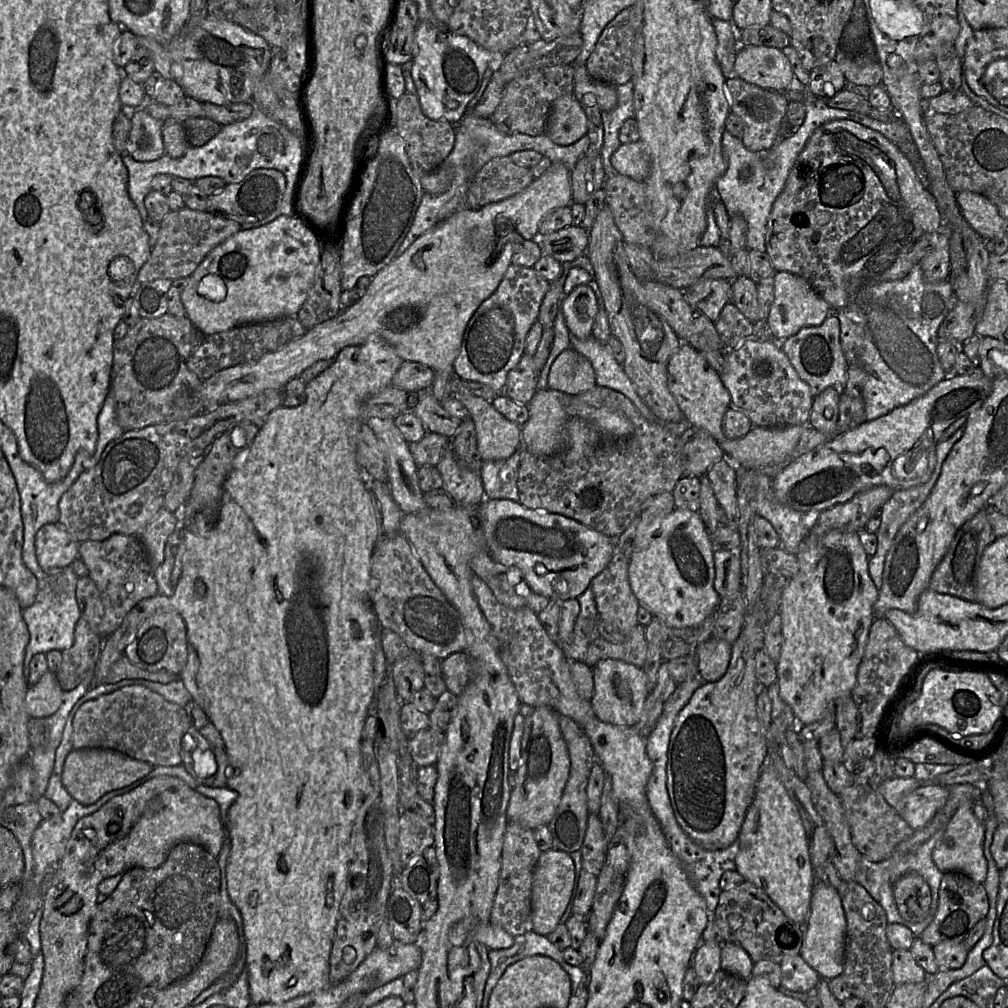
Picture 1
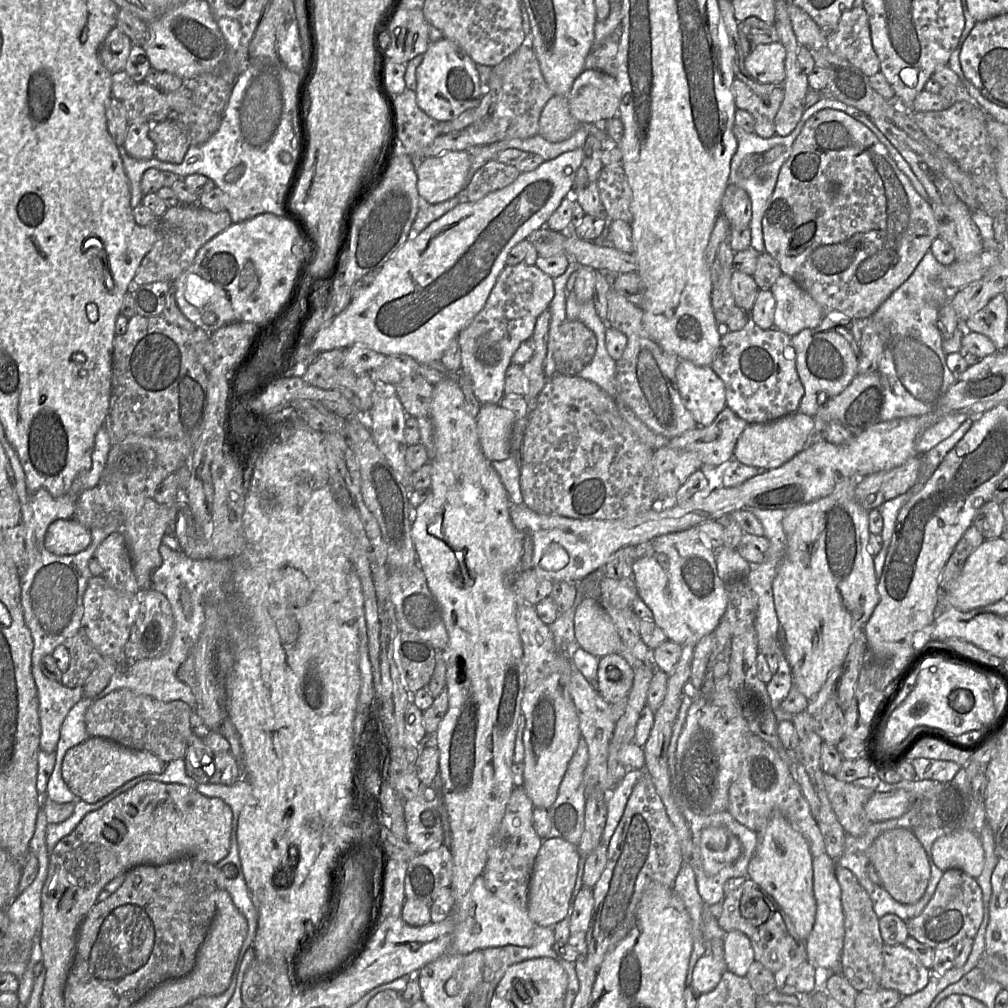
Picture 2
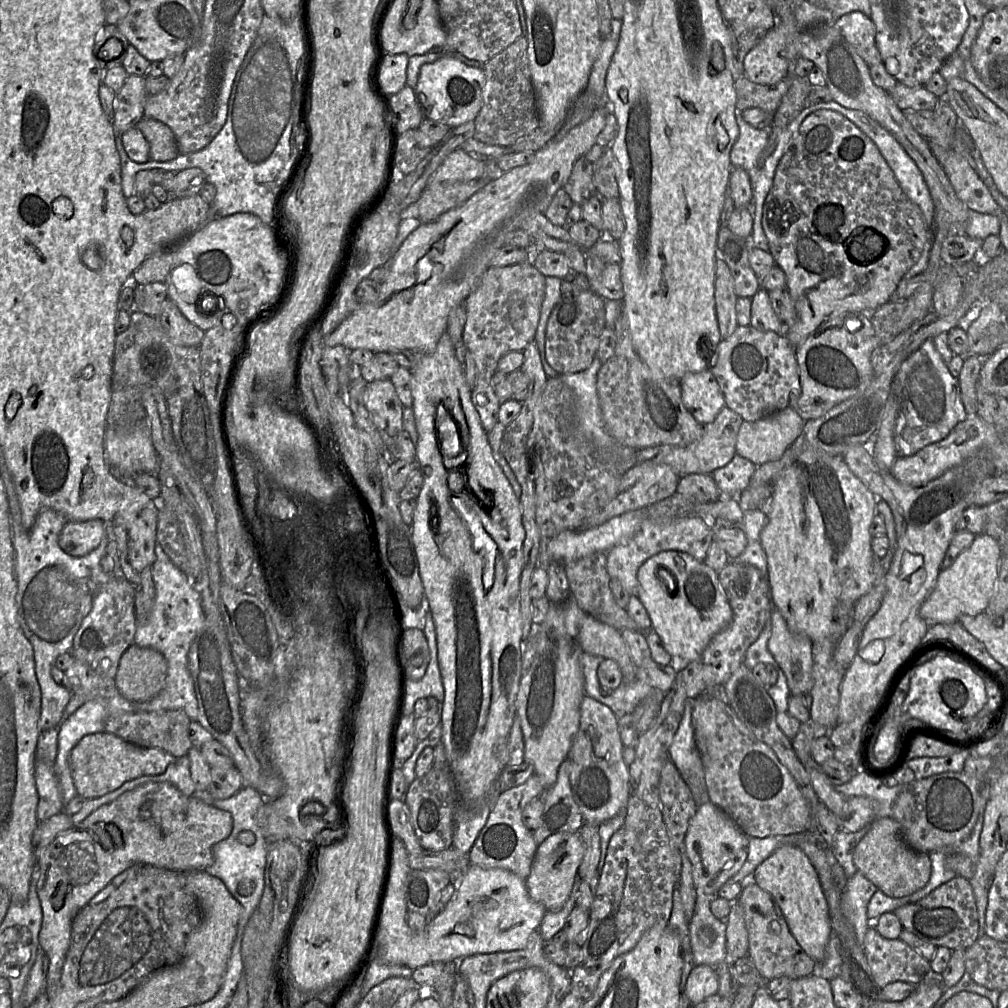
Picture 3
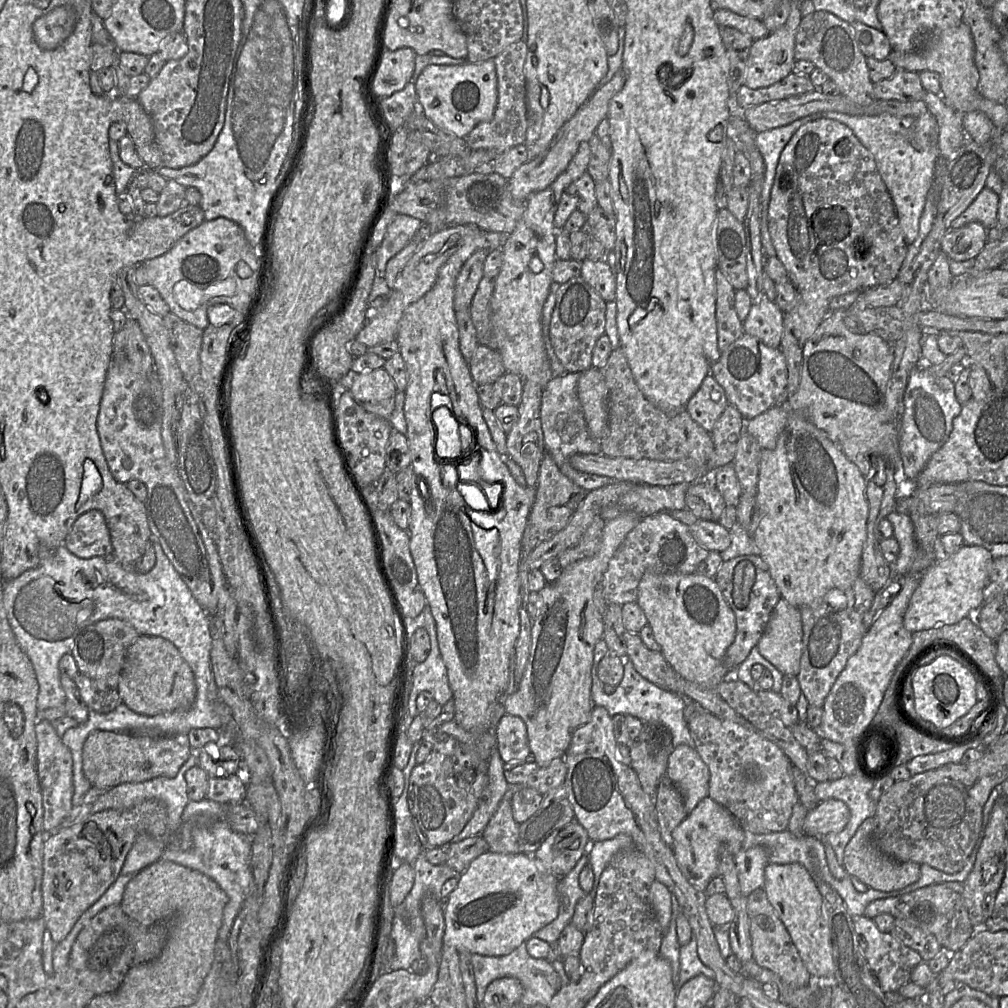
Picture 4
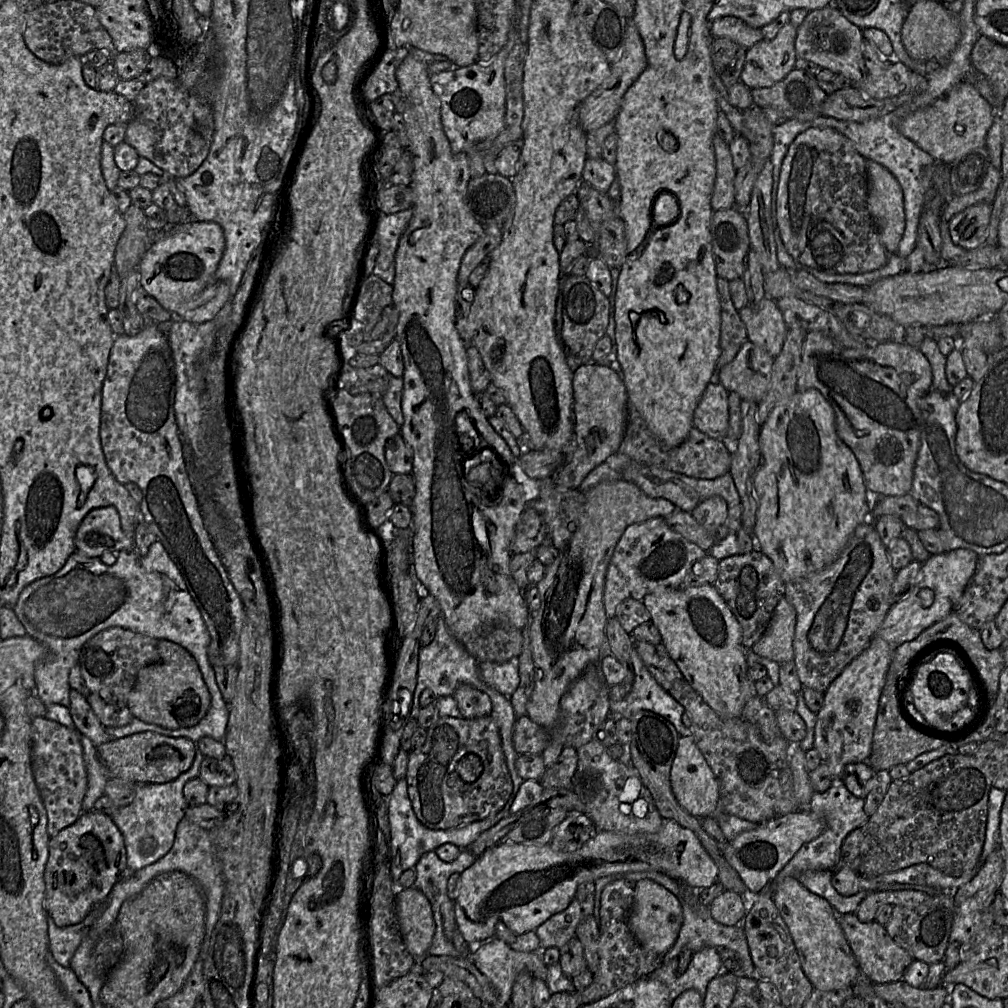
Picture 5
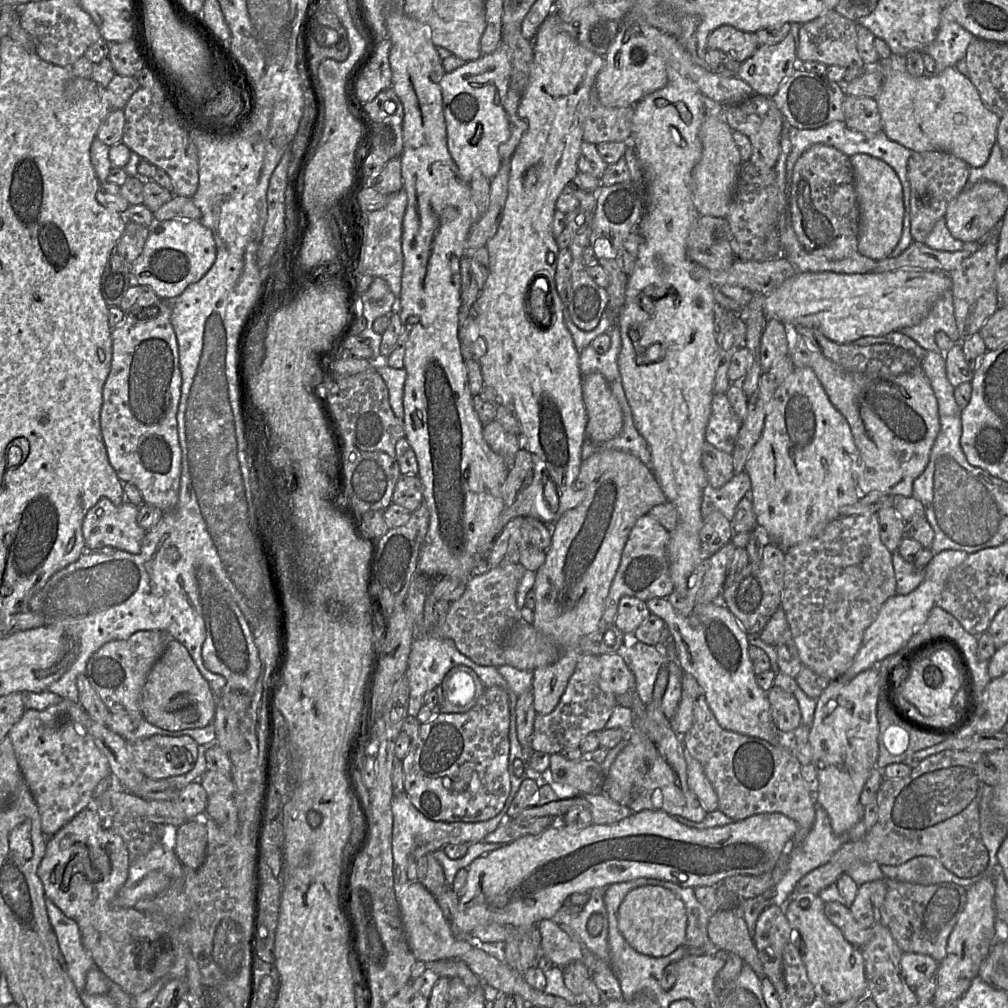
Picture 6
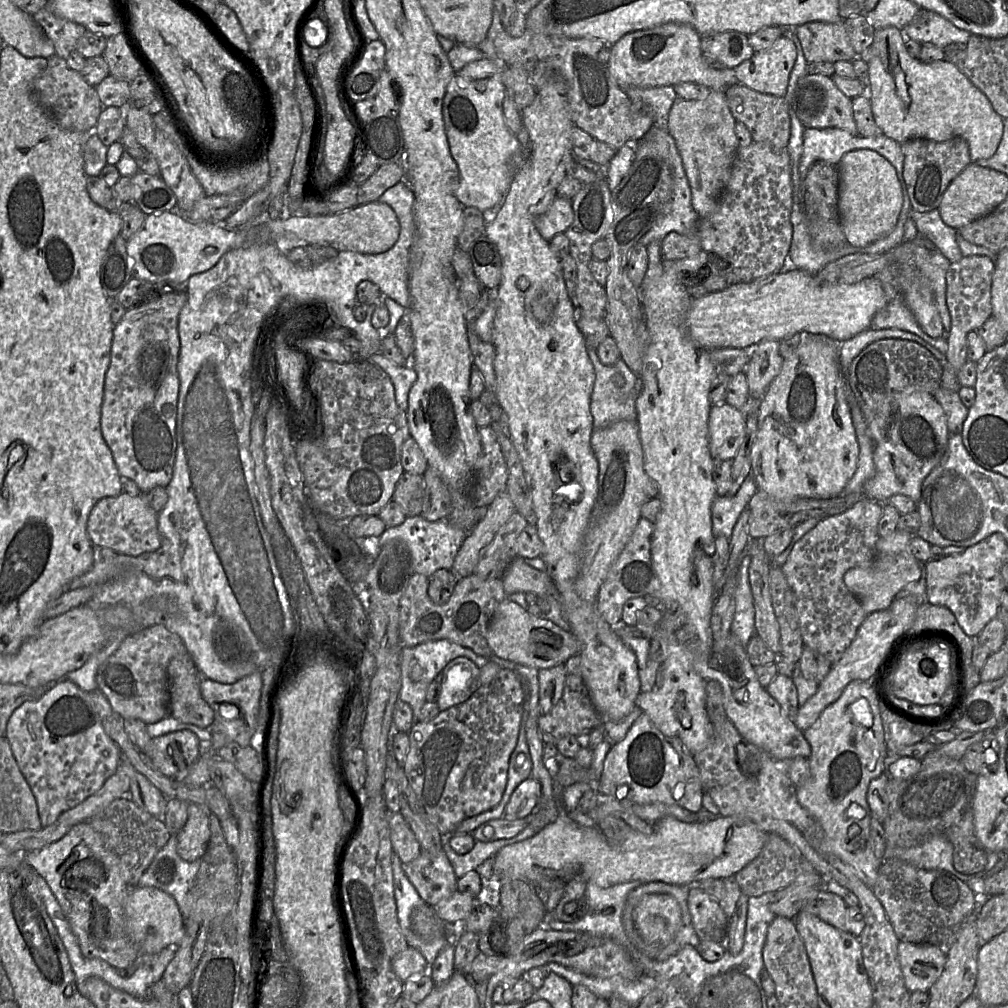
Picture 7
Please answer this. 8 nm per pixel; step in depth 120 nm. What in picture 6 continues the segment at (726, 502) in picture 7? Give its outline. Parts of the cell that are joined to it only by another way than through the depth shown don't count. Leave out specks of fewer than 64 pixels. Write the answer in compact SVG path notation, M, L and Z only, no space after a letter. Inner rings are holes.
M744 471L734 476L722 487L714 488L708 484L703 490L701 513L703 518L715 511L720 511L732 521L736 507L743 497L748 497L751 480Z

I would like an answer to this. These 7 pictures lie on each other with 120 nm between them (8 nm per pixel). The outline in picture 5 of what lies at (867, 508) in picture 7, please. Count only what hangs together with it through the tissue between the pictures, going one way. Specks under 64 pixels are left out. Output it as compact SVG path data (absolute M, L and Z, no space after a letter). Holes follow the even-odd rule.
M875 519L859 524L847 544L831 564L804 577L784 583L786 600L796 610L793 639L794 662L802 686L825 693L831 682L844 668L867 648L880 628L887 612L894 605L892 584L896 571L892 567L887 548L874 527Z

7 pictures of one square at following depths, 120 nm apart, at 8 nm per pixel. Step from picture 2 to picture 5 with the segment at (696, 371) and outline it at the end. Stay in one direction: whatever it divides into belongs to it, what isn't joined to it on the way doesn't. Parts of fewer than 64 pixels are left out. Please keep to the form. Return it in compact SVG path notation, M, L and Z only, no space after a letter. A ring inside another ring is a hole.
M714 379L706 387L695 411L693 424L707 436L726 441L729 429L728 391Z

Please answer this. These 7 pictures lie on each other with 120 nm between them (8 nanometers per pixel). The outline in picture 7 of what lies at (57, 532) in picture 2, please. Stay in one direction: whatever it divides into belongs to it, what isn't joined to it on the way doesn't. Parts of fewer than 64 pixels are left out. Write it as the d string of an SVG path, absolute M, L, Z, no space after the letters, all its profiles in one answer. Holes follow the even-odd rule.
M123 491L117 496L104 497L95 504L87 521L87 534L95 546L109 547L129 556L139 556L161 546L158 514L148 503L145 494L132 496Z

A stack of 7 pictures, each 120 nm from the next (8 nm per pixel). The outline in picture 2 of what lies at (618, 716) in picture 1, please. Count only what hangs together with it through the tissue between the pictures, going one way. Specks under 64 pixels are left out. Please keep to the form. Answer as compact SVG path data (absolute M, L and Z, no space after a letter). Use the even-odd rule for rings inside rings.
M609 654L599 659L597 691L609 704L627 699L635 677L635 670L620 654Z

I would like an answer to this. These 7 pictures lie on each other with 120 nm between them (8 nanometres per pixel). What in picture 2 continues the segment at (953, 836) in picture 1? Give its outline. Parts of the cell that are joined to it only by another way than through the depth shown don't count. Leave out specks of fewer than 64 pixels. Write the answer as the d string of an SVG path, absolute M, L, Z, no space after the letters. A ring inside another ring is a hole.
M967 828L955 829L933 843L932 858L943 872L959 869L977 879L984 867L980 836Z

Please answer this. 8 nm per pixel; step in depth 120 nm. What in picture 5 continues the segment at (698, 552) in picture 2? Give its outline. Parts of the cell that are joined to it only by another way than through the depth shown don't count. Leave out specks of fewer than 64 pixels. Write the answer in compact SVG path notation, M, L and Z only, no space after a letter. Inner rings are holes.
M712 584L665 588L647 594L642 602L661 634L661 643L689 684L724 718L739 717L746 702L757 695L748 673L740 626Z

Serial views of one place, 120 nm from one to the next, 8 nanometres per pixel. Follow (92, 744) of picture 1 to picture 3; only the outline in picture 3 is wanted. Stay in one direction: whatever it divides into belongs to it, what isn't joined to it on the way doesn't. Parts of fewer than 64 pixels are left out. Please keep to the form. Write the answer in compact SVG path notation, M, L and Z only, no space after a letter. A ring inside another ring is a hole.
M182 710L142 711L109 716L105 723L105 732L116 735L136 746L161 749L176 758L180 758L186 756L192 747L189 738L190 722L190 718Z

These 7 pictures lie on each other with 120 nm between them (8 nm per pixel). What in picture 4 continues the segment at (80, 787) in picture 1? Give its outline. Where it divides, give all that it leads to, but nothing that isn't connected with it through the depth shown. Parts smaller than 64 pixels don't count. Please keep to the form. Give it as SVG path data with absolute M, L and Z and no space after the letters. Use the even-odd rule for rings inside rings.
M93 731L83 745L83 773L92 787L109 790L119 784L143 782L156 777L172 778L177 775L183 764L192 754L192 748L186 743L185 737L148 737L131 735L130 733Z

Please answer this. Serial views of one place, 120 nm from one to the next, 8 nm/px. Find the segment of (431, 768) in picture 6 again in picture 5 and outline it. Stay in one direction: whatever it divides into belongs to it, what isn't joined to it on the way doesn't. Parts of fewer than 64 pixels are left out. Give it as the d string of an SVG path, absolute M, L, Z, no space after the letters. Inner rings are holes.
M491 715L473 719L439 717L427 729L424 745L409 752L406 780L415 815L433 830L459 828L495 815L513 790L499 728ZM468 755L476 755L483 765L481 775L472 783L464 782L458 774L458 764Z

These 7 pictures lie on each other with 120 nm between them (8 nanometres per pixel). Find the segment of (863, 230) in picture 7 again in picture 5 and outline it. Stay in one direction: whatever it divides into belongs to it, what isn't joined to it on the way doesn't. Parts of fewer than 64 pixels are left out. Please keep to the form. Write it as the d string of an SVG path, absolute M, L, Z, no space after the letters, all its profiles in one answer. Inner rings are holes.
M866 159L868 210L887 252L897 252L905 230L903 192L895 176L881 164Z

